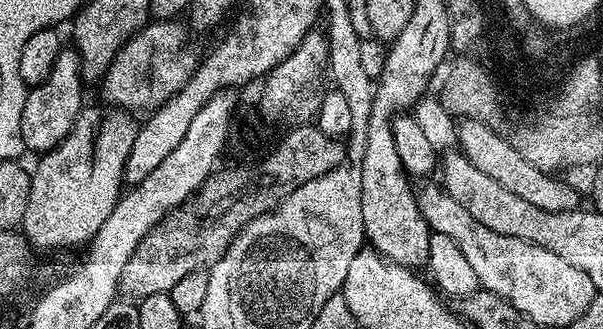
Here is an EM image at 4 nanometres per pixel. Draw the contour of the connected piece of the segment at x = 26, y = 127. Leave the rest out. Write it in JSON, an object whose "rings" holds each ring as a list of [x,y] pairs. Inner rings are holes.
{"rings":[[[63,47],[55,59],[53,69],[37,85],[32,86],[25,94],[25,106],[21,116],[21,138],[26,150],[40,155],[48,153],[50,149],[62,141],[71,131],[75,119],[81,113],[81,54],[76,48]]]}

